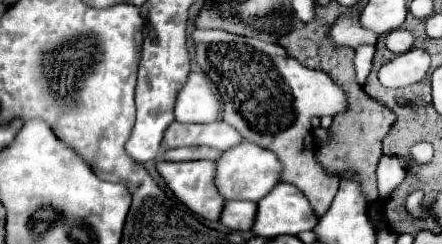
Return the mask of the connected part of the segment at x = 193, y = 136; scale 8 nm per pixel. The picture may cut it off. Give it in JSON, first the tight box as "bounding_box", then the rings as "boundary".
{"bounding_box":[161,121,241,151],"boundary":[[[173,121],[173,125],[167,127],[161,145],[163,149],[187,147],[187,145],[207,145],[207,147],[223,151],[223,149],[229,149],[231,145],[237,145],[239,141],[241,141],[239,133],[223,121],[205,123],[205,125]]]}

